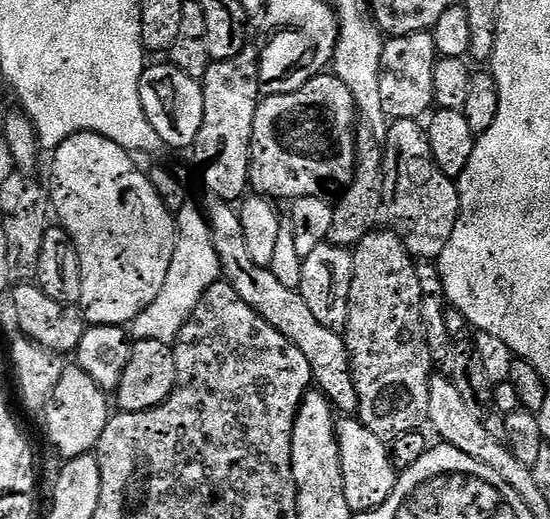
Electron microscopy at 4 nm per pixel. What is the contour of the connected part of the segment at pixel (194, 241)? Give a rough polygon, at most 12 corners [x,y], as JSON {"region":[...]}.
{"region":[[188,202],[167,279],[130,324],[136,340],[175,341],[221,279],[205,213]]}

